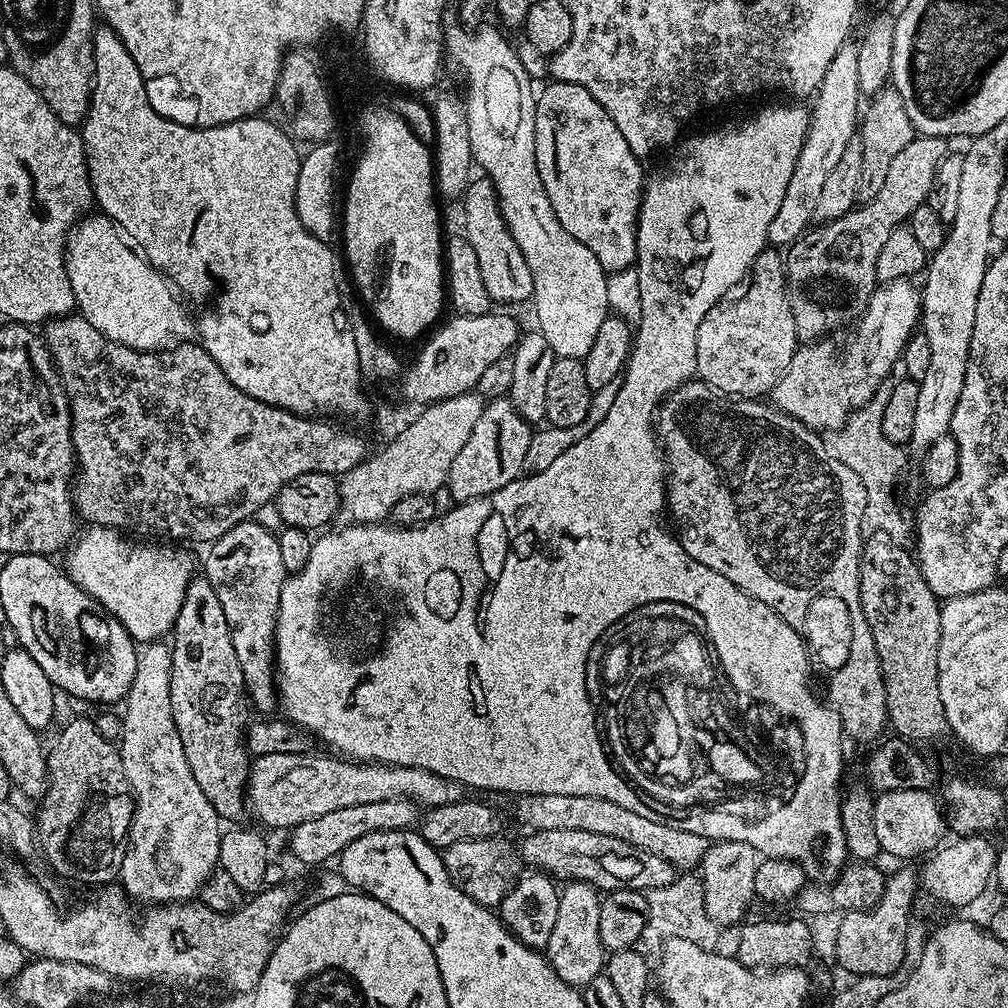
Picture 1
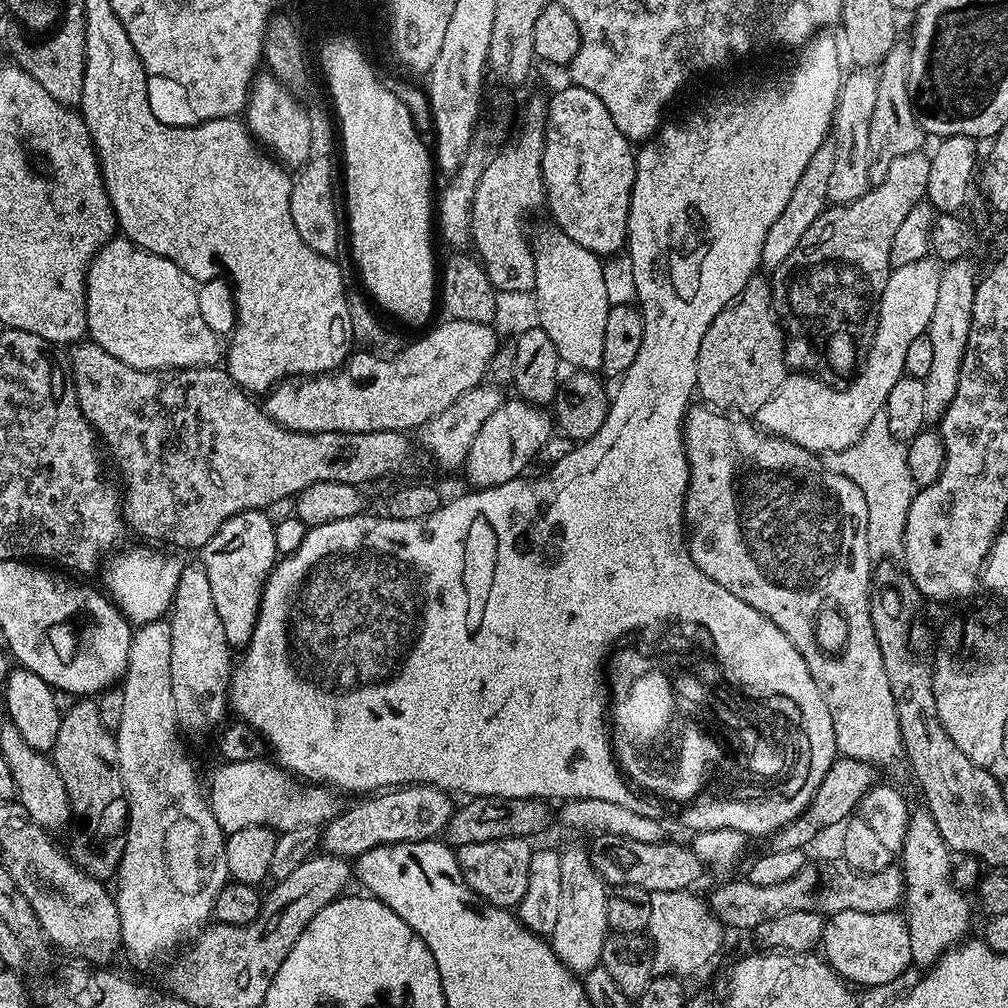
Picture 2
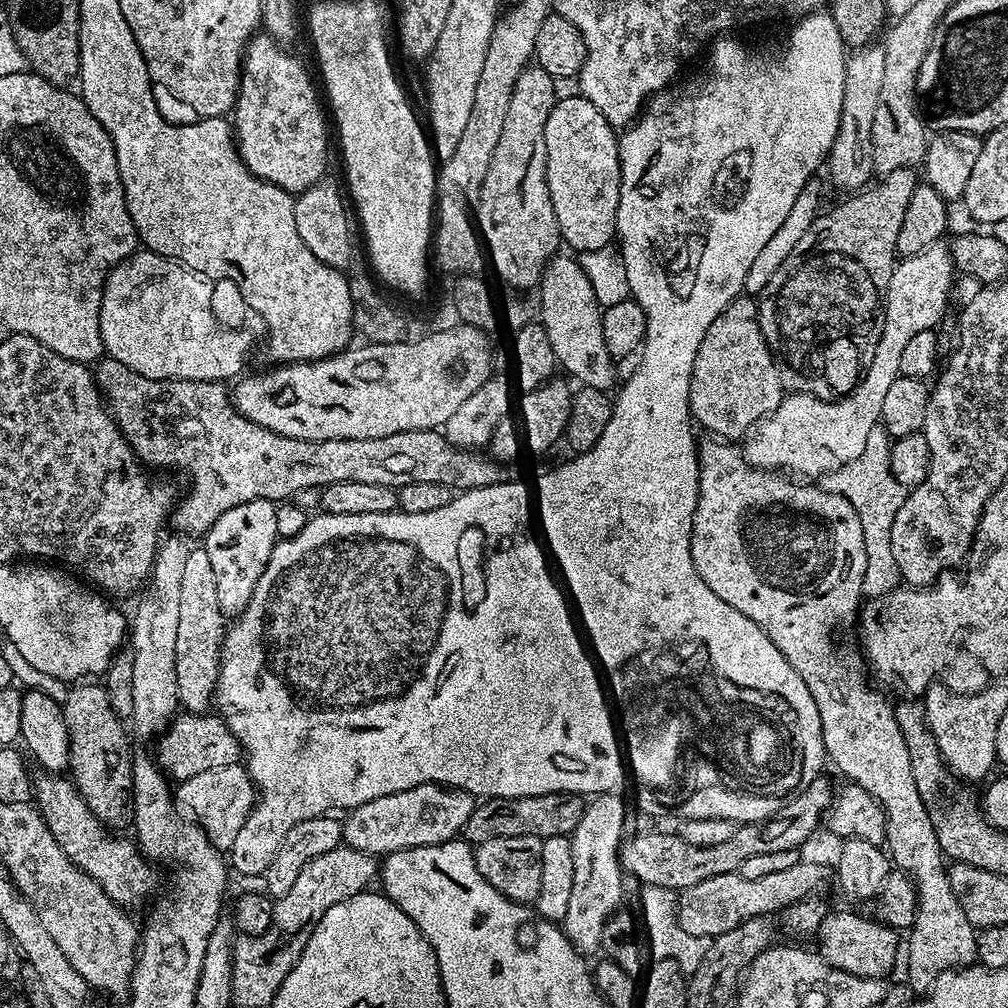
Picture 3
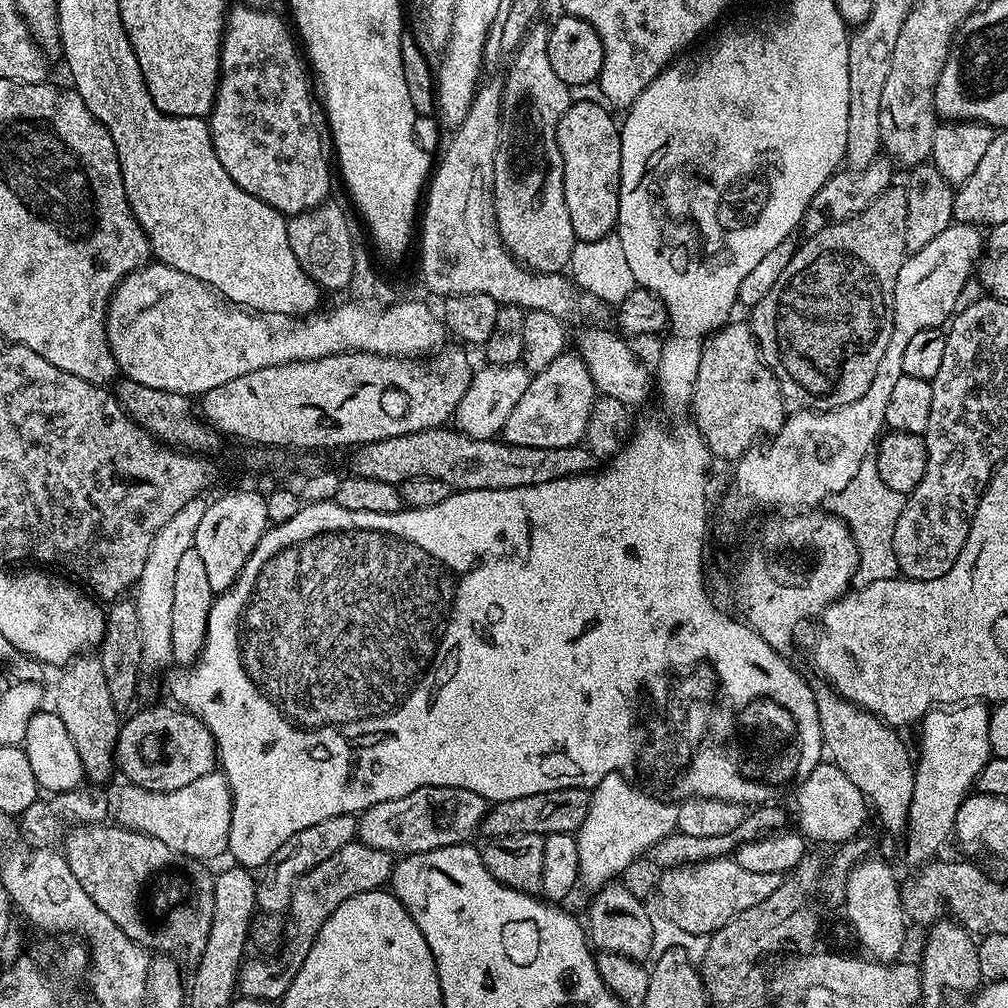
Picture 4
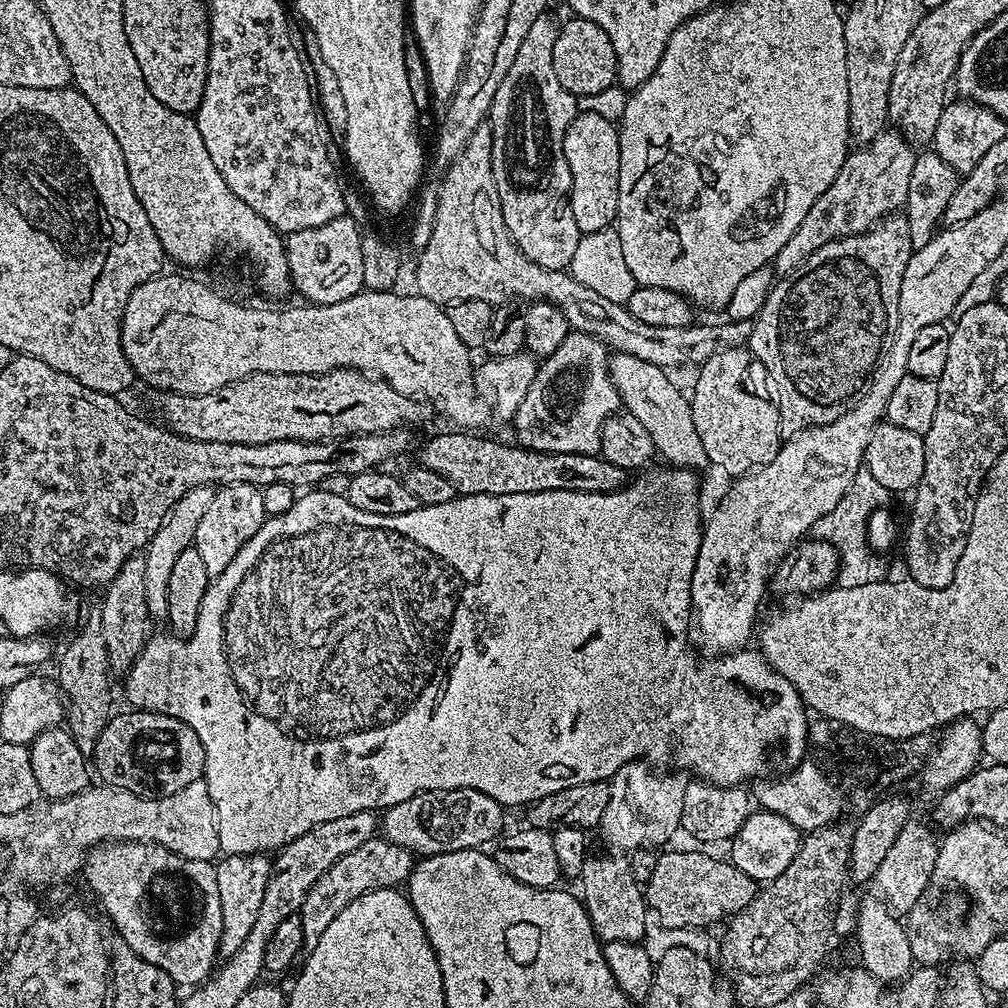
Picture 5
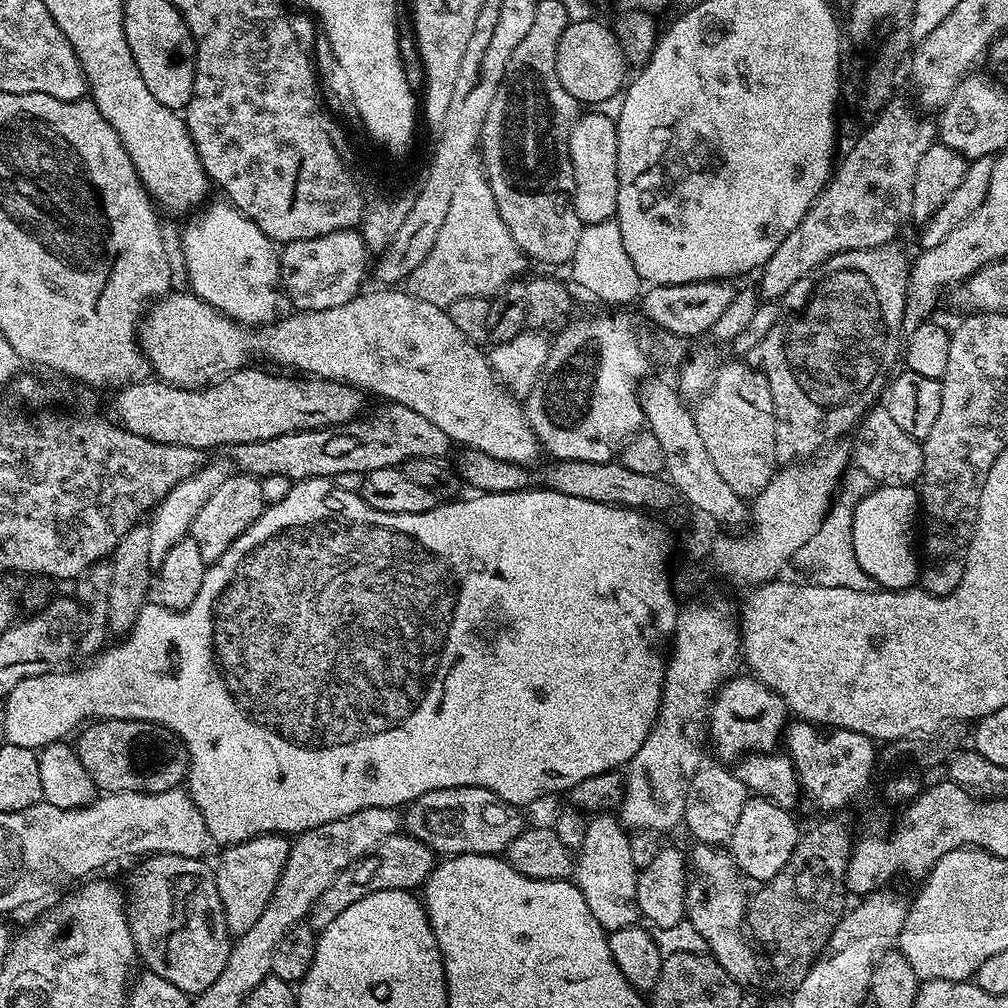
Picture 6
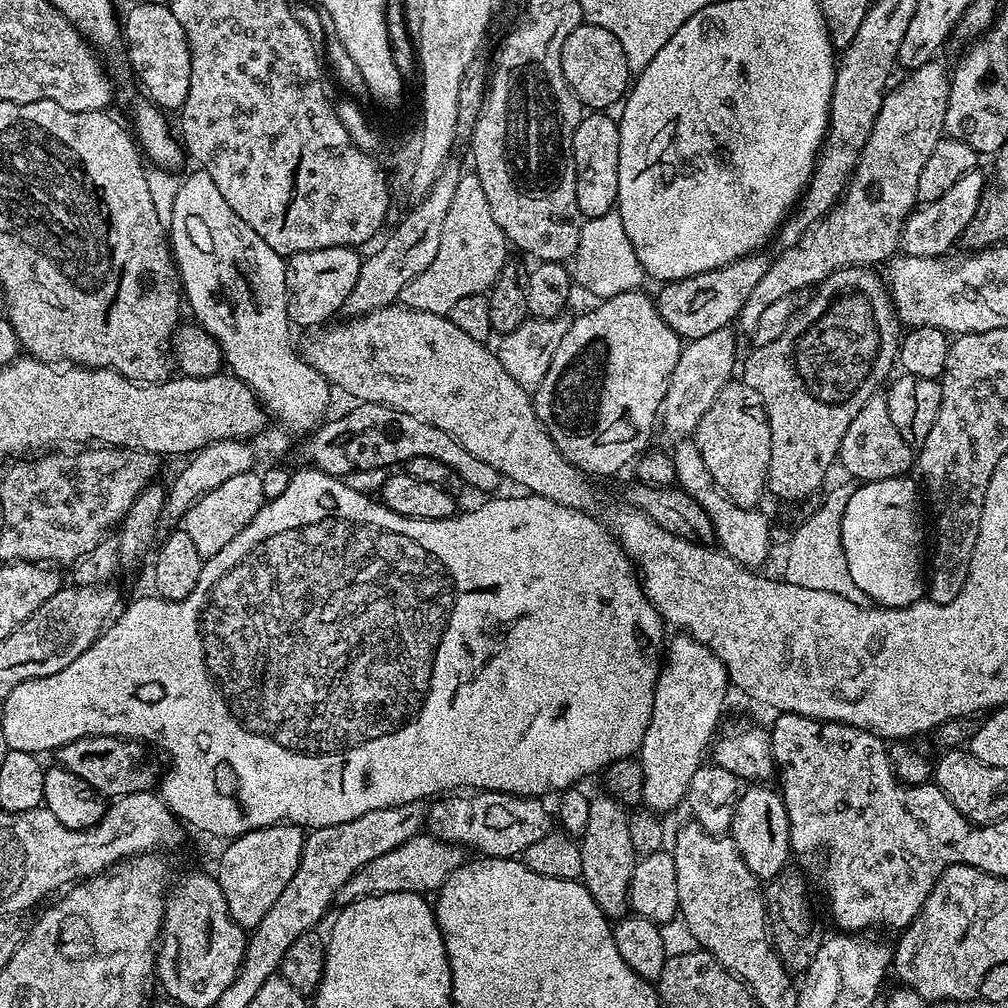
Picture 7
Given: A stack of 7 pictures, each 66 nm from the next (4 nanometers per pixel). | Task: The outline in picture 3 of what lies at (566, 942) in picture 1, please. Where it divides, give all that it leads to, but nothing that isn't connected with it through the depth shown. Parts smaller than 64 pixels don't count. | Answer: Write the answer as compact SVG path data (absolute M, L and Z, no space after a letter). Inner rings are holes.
M600 794L593 800L596 801L593 804L591 801L585 807L582 818L570 837L572 841L572 885L568 891L566 914L562 921L565 938L581 954L589 954L588 952L594 950L596 952L600 948L604 923L621 907L619 906L620 895L624 892L625 880L620 866L620 846L626 839L624 823L628 820L628 812L624 809L625 801L616 794Z

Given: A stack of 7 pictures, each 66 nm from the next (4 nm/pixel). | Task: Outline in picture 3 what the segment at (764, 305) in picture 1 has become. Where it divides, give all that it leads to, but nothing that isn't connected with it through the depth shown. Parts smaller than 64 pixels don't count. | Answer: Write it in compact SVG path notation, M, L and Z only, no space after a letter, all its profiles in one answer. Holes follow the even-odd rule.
M741 294L729 304L725 312L714 318L710 330L706 330L706 338L702 338L702 346L698 346L690 390L690 406L695 423L699 427L701 424L702 427L709 428L713 437L736 442L740 435L741 439L759 420L769 416L784 401L785 395L786 385L777 357L768 347L760 325L757 301L751 295Z

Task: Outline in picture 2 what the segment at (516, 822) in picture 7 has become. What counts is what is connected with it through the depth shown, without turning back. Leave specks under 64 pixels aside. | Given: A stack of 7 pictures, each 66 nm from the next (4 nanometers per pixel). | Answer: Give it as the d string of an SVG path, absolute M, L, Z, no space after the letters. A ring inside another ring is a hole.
M414 784L401 786L391 790L381 791L379 794L360 798L357 804L349 803L340 815L323 825L319 847L329 856L345 858L359 858L372 850L374 846L393 844L394 842L418 842L439 837L445 831L454 811L453 797L442 788L434 788L431 784Z

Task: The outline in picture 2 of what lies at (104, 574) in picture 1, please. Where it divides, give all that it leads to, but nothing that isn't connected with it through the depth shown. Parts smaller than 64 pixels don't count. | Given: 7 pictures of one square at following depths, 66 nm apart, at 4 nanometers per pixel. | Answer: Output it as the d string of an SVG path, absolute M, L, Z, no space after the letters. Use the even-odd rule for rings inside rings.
M128 548L125 552L119 552L108 564L107 595L133 625L149 624L152 620L161 619L172 607L181 561L164 552L155 552L152 548Z

